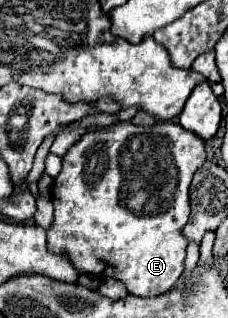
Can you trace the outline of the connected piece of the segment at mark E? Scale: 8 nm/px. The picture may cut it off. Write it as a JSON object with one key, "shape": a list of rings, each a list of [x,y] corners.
{"shape":[[[122,121],[118,125],[86,133],[64,155],[62,171],[54,179],[54,221],[46,231],[48,251],[54,255],[66,255],[80,273],[88,273],[98,279],[112,277],[122,281],[128,293],[136,297],[156,297],[170,291],[184,271],[188,239],[182,229],[190,217],[188,187],[192,175],[204,161],[204,141],[172,121],[158,121],[152,127]]]}

